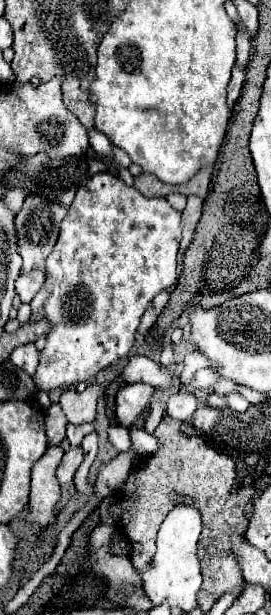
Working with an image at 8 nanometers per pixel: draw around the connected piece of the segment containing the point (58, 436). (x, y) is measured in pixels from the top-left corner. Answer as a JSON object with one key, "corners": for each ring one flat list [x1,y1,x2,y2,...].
{"corners":[[53,403,46,412,45,430,50,446,58,446,62,438,66,436,66,424,68,420,62,414,59,403]]}

